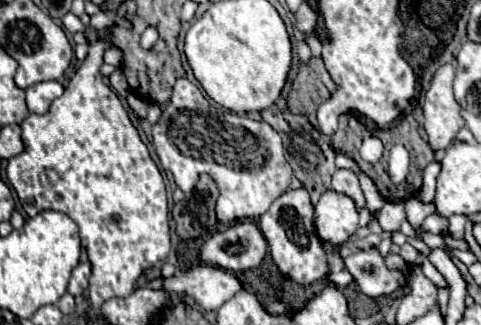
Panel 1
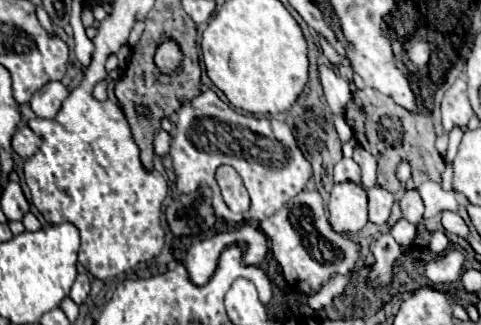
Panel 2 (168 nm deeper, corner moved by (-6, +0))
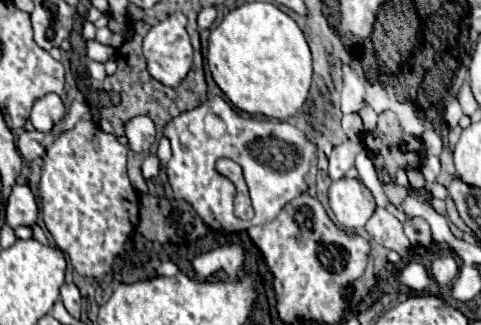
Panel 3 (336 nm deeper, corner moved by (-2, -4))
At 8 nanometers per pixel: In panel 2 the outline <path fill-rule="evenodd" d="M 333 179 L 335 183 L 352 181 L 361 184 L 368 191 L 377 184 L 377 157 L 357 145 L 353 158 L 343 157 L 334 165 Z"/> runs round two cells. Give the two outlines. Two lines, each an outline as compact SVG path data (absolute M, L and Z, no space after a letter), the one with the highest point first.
M357 145L354 148L353 160L358 163L361 169L361 186L368 191L377 184L377 157Z
M341 158L333 168L333 179L335 183L352 181L361 184L361 169L353 158Z

